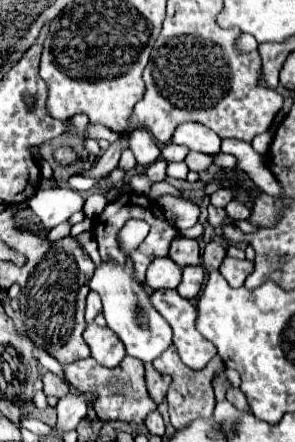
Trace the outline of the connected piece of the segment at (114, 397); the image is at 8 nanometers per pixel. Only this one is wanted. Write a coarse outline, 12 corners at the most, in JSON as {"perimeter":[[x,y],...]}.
{"perimeter":[[96,359],[62,365],[78,391],[98,393],[102,421],[142,423],[156,403],[144,363]]}

